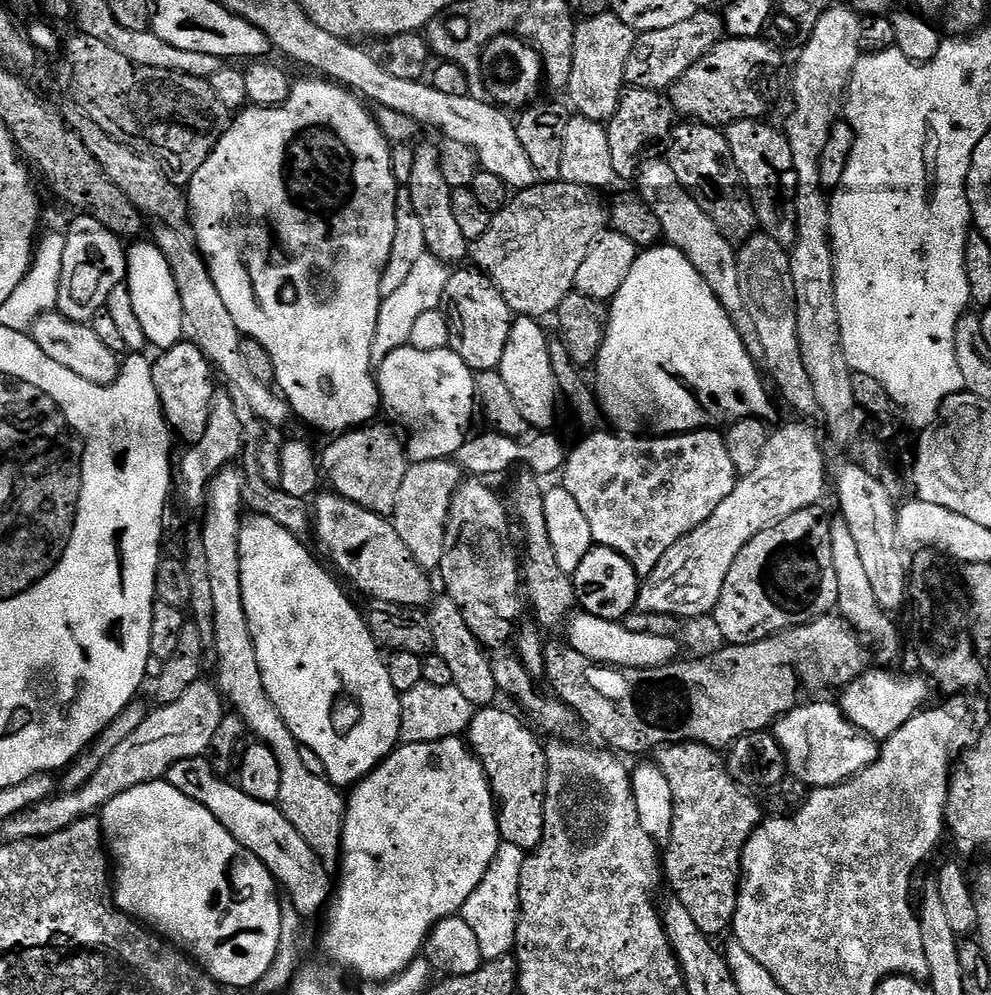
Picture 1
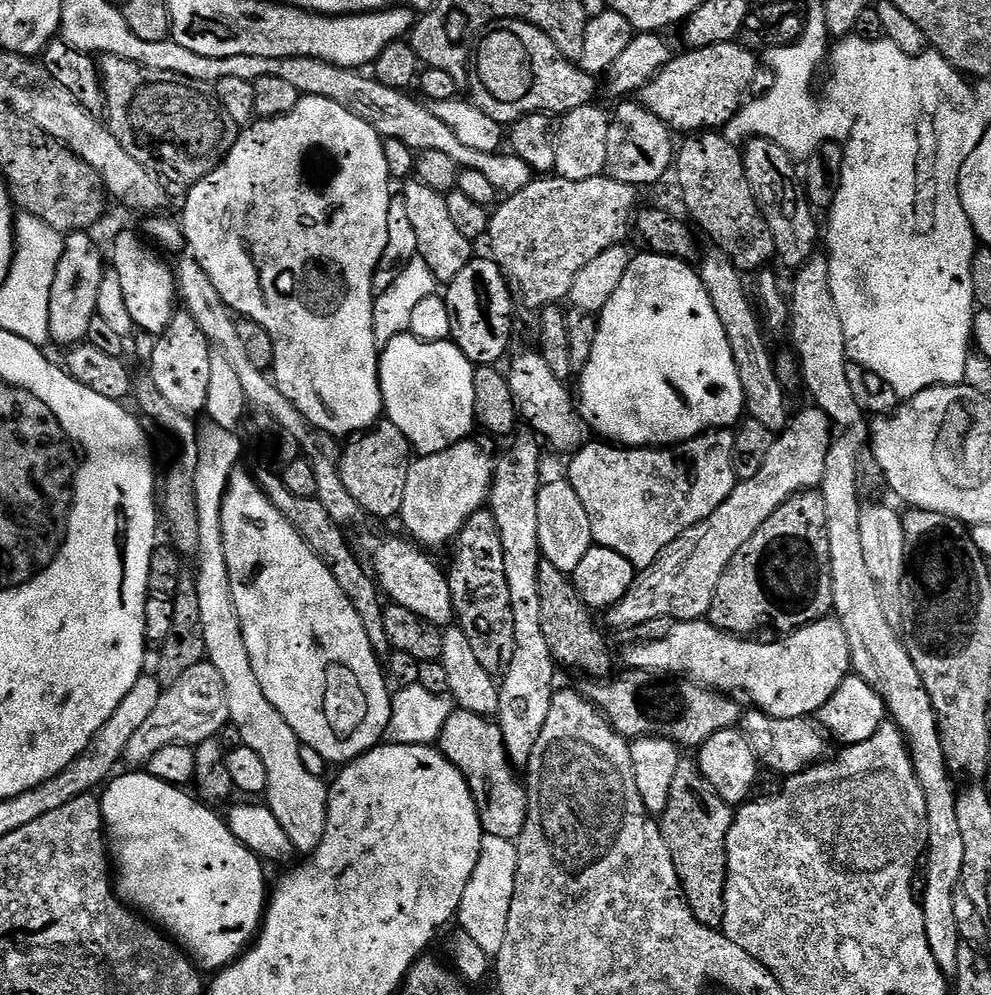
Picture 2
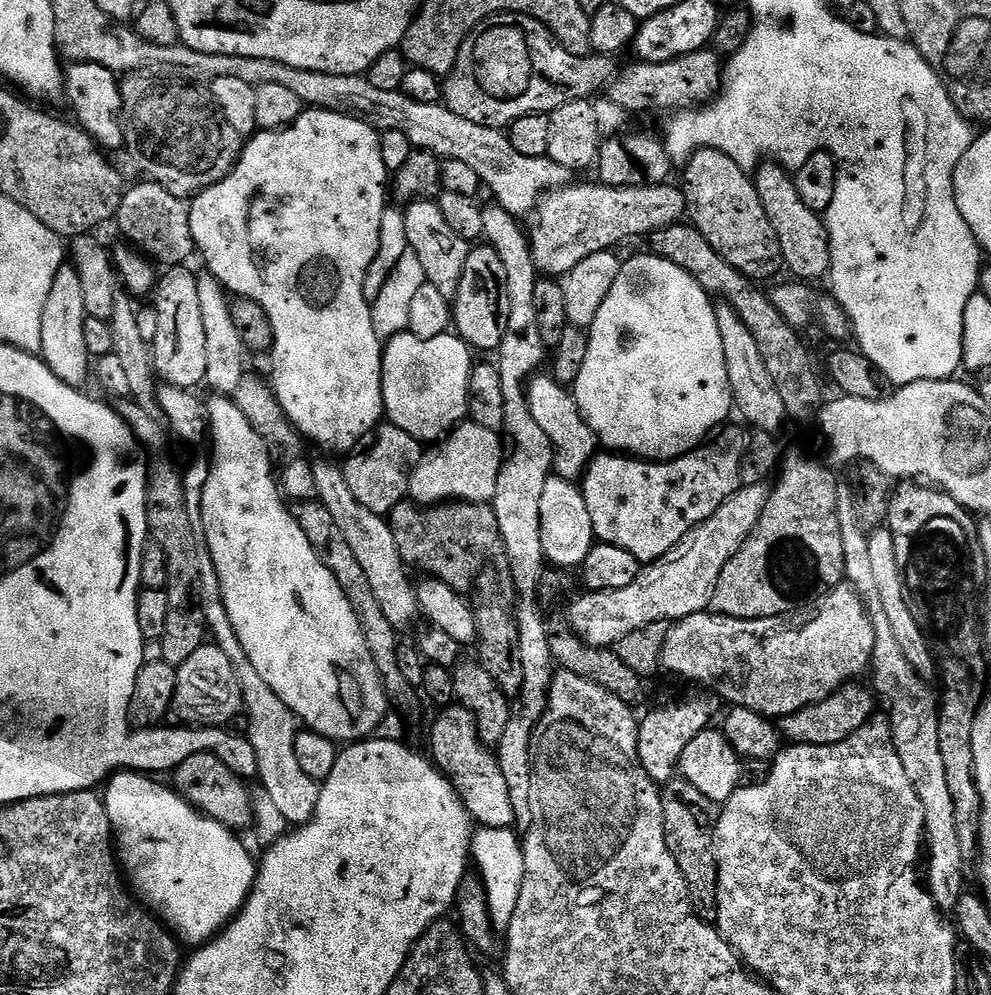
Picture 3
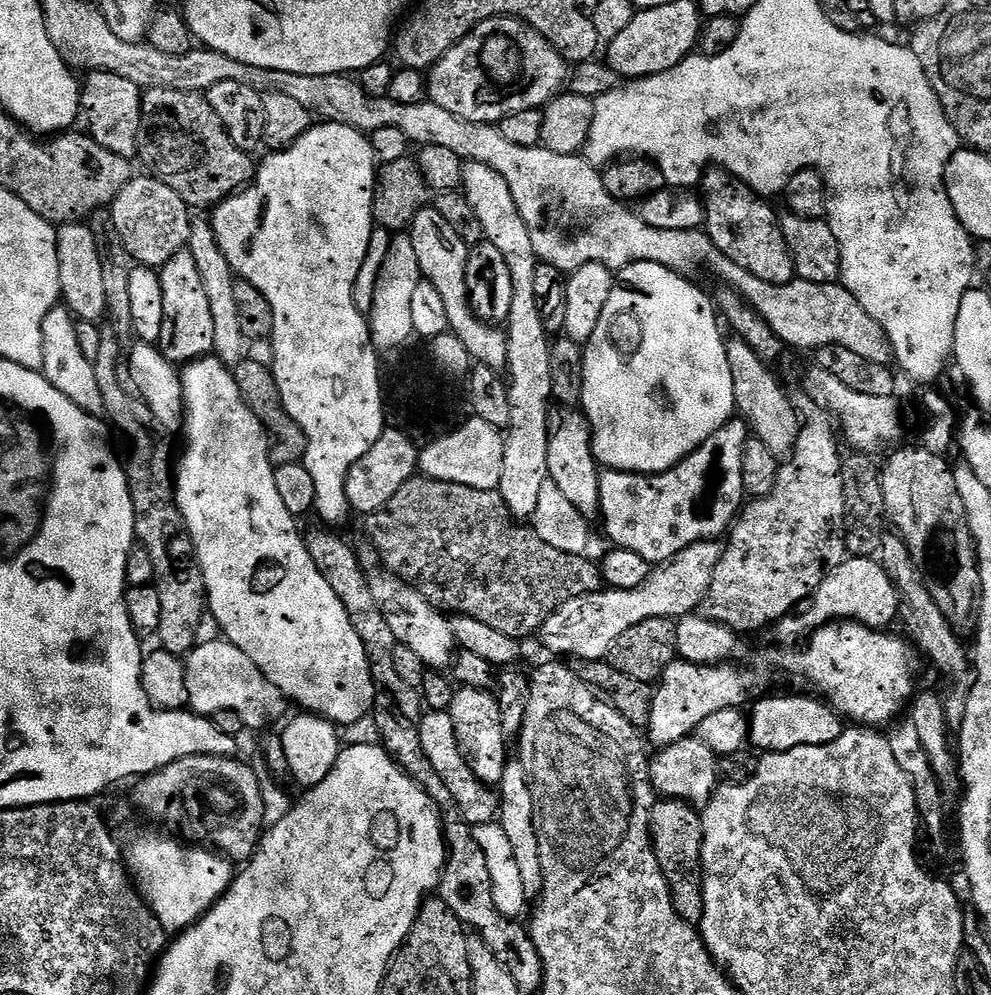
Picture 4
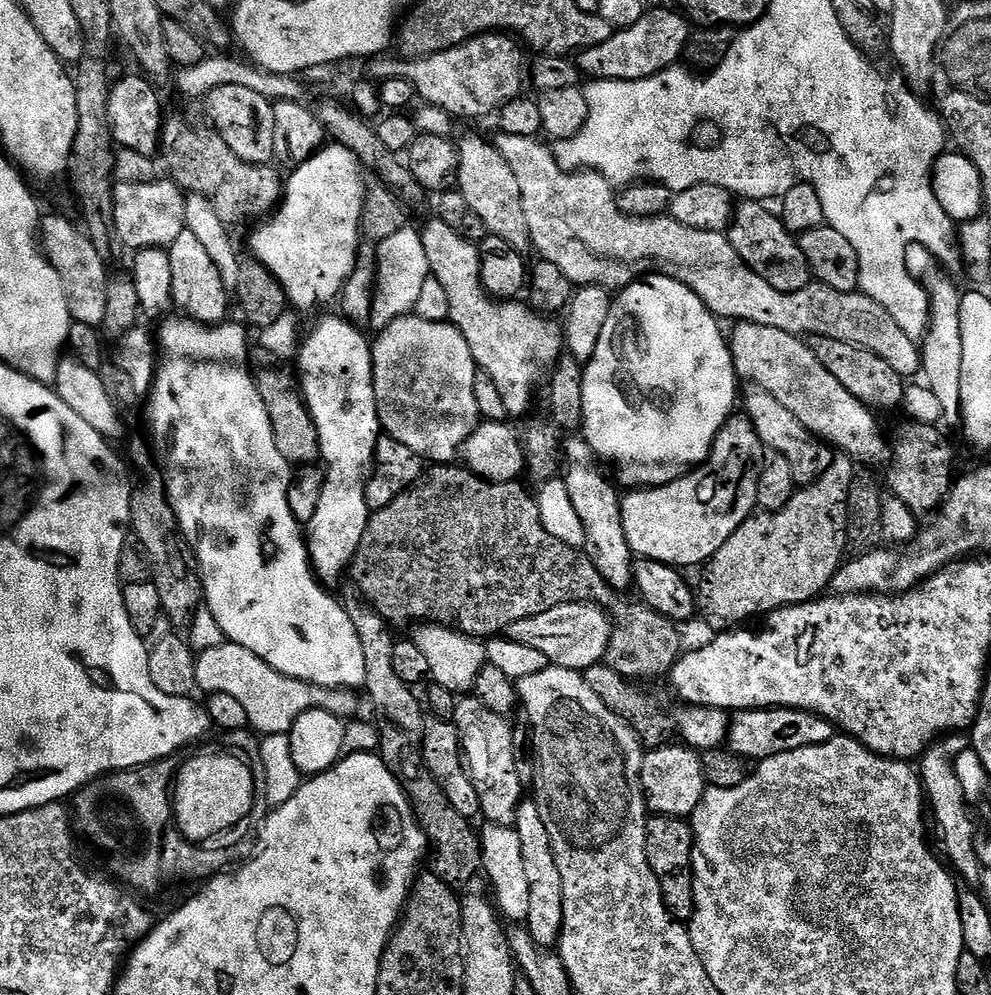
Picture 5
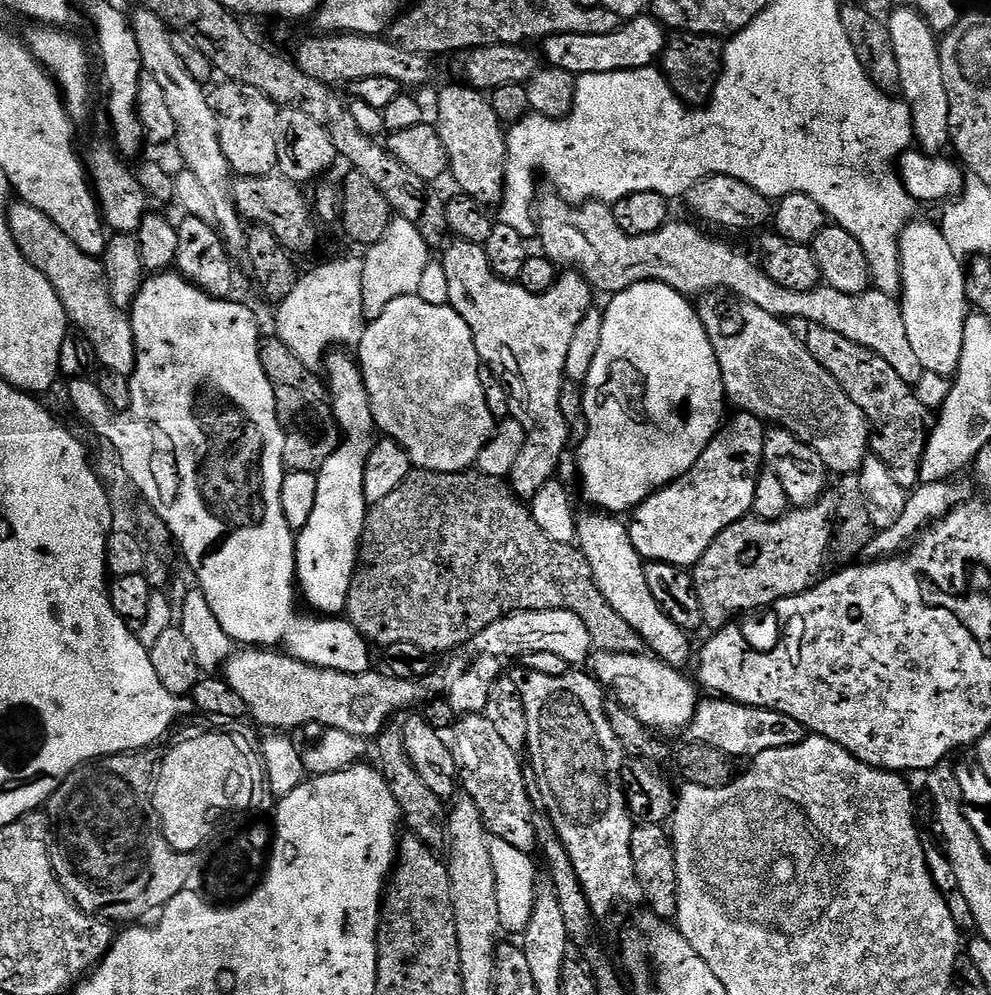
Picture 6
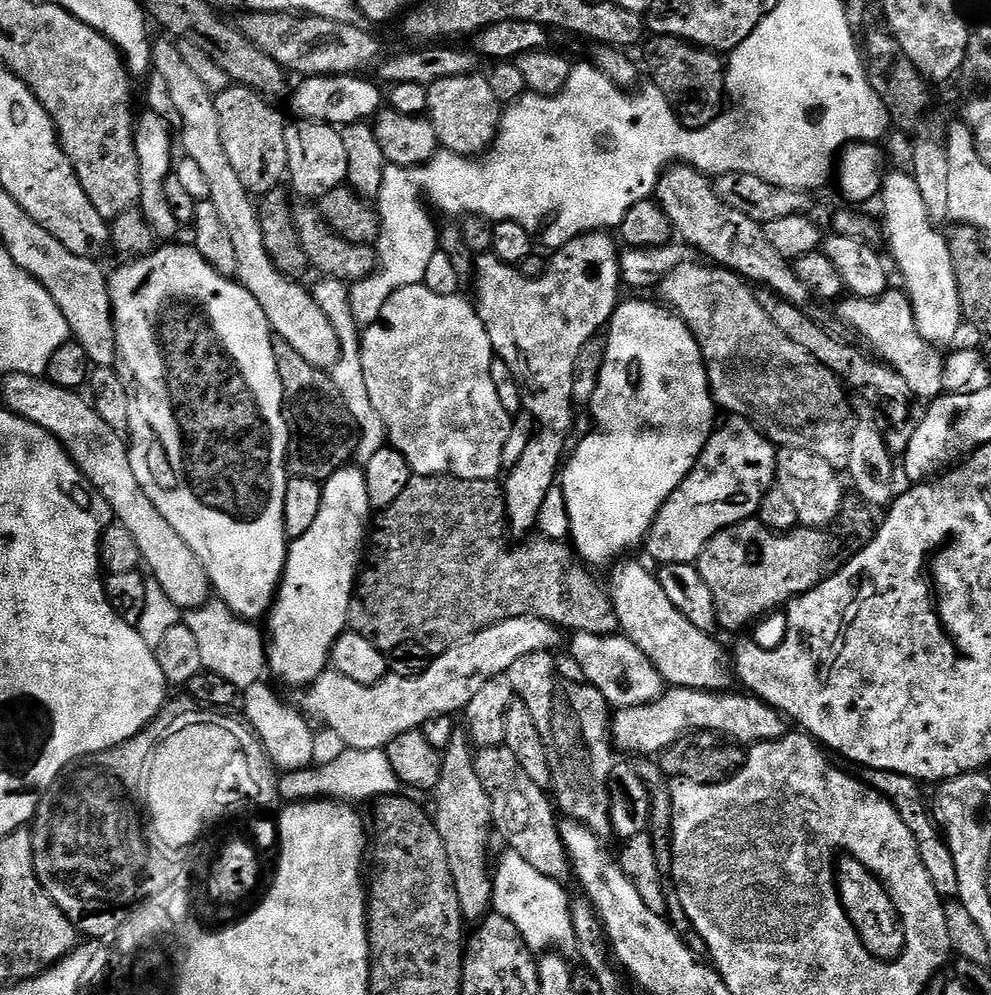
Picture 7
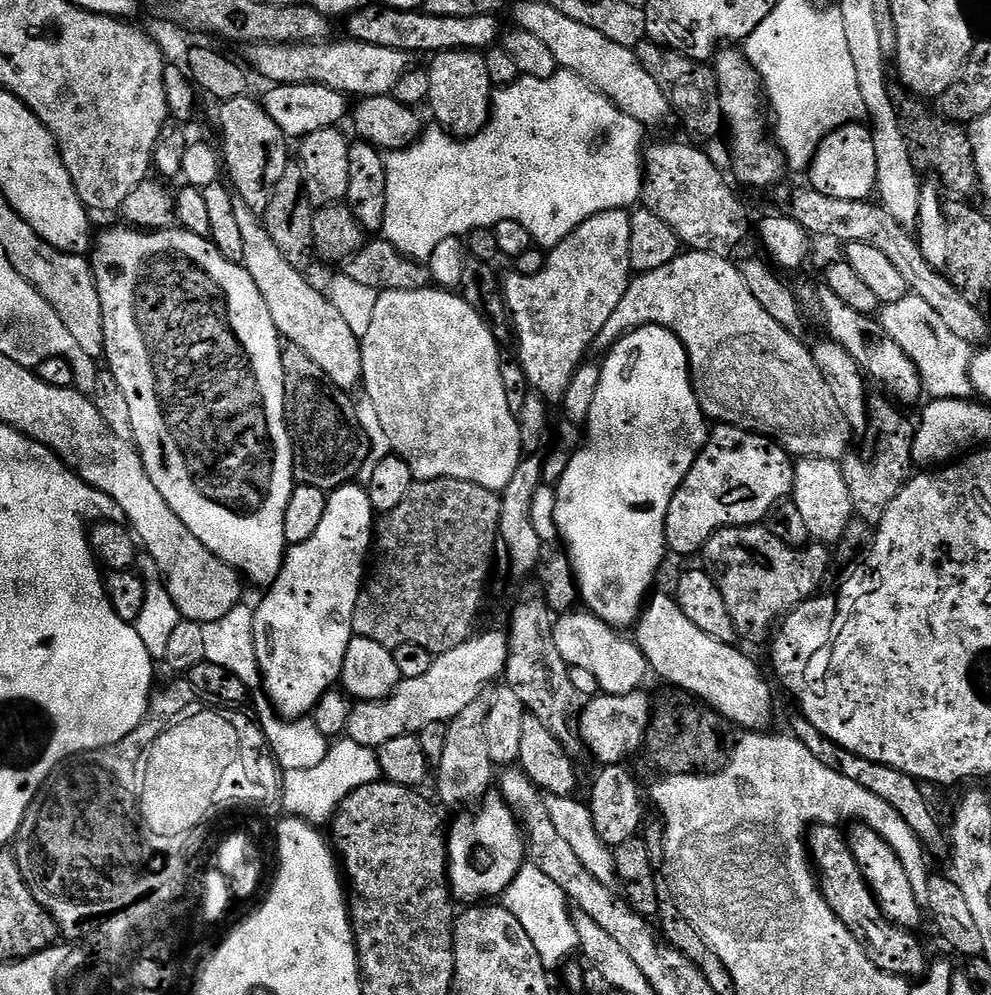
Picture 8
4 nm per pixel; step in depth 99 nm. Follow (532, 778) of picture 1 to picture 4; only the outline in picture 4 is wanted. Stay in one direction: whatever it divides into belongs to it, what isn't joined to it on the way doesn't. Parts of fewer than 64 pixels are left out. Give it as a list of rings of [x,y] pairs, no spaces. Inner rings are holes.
[[[425,711],[421,718],[422,747],[430,758],[436,773],[442,778],[444,785],[451,791],[451,797],[458,804],[458,812],[471,828],[497,823],[500,815],[500,798],[495,787],[484,784],[470,770],[468,759],[458,742],[458,734],[454,730],[452,715],[448,712]]]

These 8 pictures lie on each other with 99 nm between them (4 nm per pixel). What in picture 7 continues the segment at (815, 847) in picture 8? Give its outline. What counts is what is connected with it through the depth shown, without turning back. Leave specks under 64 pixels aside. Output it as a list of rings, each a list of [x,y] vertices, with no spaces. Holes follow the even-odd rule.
[[[855,855],[839,857],[836,870],[836,889],[840,891],[840,901],[860,936],[860,940],[879,960],[894,960],[904,949],[904,927],[898,910],[892,901],[891,891],[879,880],[877,873],[867,868]]]

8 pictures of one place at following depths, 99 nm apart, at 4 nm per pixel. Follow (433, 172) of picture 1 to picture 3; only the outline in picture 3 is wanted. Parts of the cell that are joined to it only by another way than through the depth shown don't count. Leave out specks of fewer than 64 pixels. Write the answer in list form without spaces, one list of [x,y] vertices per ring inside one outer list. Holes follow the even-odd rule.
[[[413,200],[403,209],[406,222],[406,236],[411,255],[422,262],[425,281],[438,288],[447,298],[455,297],[462,282],[462,270],[466,270],[466,258],[470,251],[469,241],[458,238],[446,222],[436,200]]]

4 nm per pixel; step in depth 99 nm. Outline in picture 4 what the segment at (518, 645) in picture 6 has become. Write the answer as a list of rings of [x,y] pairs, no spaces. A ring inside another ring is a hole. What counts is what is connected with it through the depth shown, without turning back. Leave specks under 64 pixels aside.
[[[704,540],[700,544],[690,546],[686,550],[682,550],[682,554],[678,554],[675,560],[670,560],[666,564],[659,565],[648,576],[648,580],[642,586],[638,586],[634,590],[601,590],[599,592],[591,592],[590,594],[582,594],[578,598],[570,598],[570,602],[566,602],[562,606],[558,606],[558,610],[554,614],[550,614],[550,618],[546,618],[546,622],[540,628],[538,640],[541,640],[550,651],[553,657],[568,658],[564,656],[576,656],[577,661],[582,660],[602,660],[613,655],[616,643],[620,641],[622,636],[634,626],[638,626],[640,622],[646,622],[650,618],[683,618],[693,615],[697,611],[696,608],[705,603],[710,590],[710,582],[714,582],[714,574],[720,565],[720,559],[724,557],[725,545],[716,540]]]

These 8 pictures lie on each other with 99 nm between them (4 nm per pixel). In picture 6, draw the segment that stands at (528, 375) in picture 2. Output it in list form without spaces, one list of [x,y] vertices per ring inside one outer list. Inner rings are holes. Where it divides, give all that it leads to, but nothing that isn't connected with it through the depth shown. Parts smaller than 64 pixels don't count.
[[[599,510],[581,511],[576,517],[576,535],[578,537],[578,547],[581,554],[590,562],[594,582],[598,590],[602,590],[602,598],[614,606],[614,611],[644,639],[647,651],[656,659],[672,665],[673,668],[683,669],[684,663],[688,659],[693,659],[694,648],[689,633],[683,632],[678,625],[667,616],[658,606],[658,598],[646,586],[646,570],[644,565],[646,561],[634,550],[630,542],[628,533],[628,524],[623,519],[615,515],[601,512]]]

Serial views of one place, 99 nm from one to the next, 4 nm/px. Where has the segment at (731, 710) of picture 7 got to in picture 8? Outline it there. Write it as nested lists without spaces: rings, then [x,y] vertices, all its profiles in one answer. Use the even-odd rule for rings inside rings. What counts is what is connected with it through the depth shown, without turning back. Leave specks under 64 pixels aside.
[[[644,690],[625,696],[597,694],[583,705],[579,713],[578,735],[583,747],[588,747],[596,755],[597,765],[624,764],[627,756],[632,756],[644,748],[644,735],[648,733],[648,726],[653,719],[652,700]]]

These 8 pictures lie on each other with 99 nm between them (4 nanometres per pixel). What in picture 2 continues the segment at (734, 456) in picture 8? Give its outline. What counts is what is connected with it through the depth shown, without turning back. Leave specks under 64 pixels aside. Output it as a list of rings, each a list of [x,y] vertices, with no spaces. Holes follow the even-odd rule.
[[[717,428],[703,432],[693,440],[686,440],[675,446],[659,448],[626,448],[611,442],[585,443],[571,457],[566,479],[569,486],[578,494],[582,506],[586,509],[586,518],[590,518],[592,539],[599,547],[609,548],[638,570],[650,567],[666,550],[666,546],[680,537],[686,530],[708,520],[722,502],[737,486],[734,470],[735,431]]]

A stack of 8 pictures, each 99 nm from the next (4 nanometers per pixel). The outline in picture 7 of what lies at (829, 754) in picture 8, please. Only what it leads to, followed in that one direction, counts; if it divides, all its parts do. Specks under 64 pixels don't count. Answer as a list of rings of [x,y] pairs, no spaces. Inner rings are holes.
[[[863,769],[862,779],[874,790],[878,790],[898,810],[902,822],[910,829],[910,834],[918,842],[918,850],[922,858],[922,866],[926,866],[926,874],[930,874],[930,882],[934,882],[934,890],[938,890],[941,898],[955,898],[958,894],[958,869],[954,866],[954,858],[950,854],[950,846],[936,826],[930,804],[924,801],[921,781],[910,778],[906,774],[898,774],[890,770]]]

